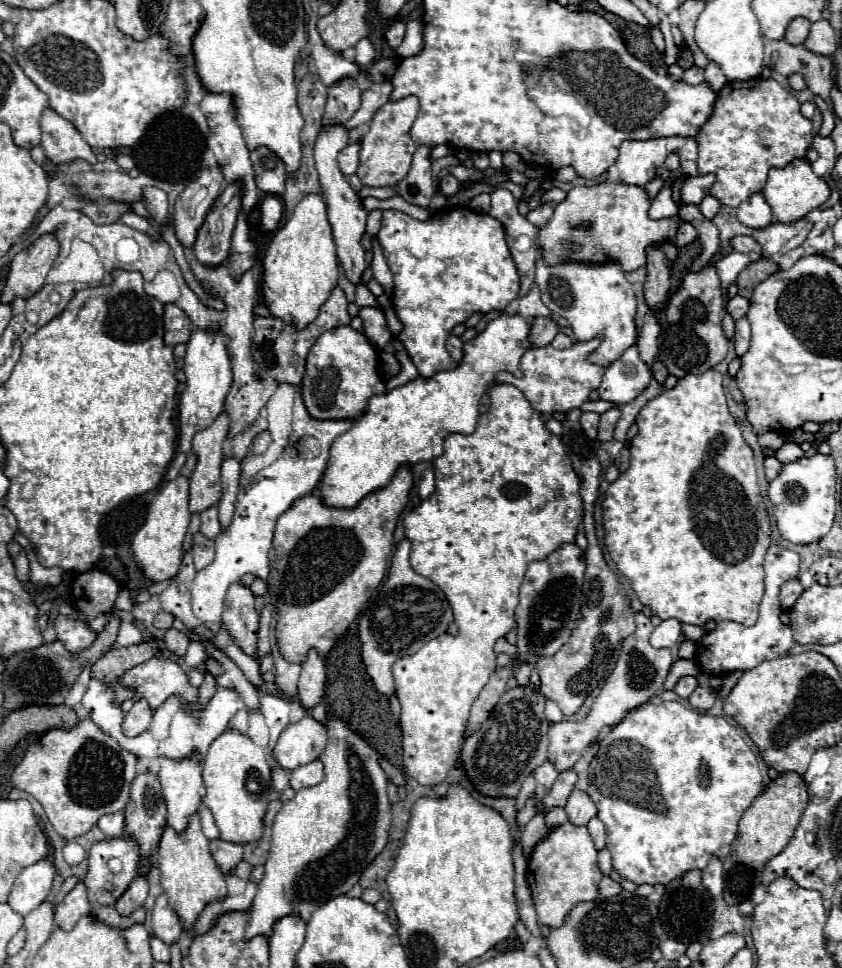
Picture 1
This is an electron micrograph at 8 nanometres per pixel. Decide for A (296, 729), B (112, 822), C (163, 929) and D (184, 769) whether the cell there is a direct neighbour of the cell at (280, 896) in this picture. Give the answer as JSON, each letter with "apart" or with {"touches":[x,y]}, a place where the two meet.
{"A":{"touches":[326,741]},"B":"apart","C":"apart","D":"apart"}

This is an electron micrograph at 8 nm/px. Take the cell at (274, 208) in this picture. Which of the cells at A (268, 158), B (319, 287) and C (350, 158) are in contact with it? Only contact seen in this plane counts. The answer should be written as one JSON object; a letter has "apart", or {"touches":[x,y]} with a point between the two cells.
{"A":{"touches":[271,194]},"B":{"touches":[279,224]},"C":"apart"}

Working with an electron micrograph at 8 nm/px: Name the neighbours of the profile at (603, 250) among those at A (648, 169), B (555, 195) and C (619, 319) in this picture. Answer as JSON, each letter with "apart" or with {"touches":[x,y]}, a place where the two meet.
{"A":{"touches":[631,184]},"B":{"touches":[562,199]},"C":{"touches":[583,262]}}

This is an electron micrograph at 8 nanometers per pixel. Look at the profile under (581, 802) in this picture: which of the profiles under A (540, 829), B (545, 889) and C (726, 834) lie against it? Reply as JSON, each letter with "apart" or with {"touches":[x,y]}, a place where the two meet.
{"A":"apart","B":{"touches":[575,824]},"C":{"touches":[593,803]}}

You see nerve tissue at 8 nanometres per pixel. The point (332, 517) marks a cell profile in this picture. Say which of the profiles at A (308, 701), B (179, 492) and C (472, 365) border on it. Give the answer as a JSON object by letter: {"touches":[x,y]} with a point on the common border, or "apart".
{"A":{"touches":[317,653]},"B":"apart","C":{"touches":[365,496]}}

